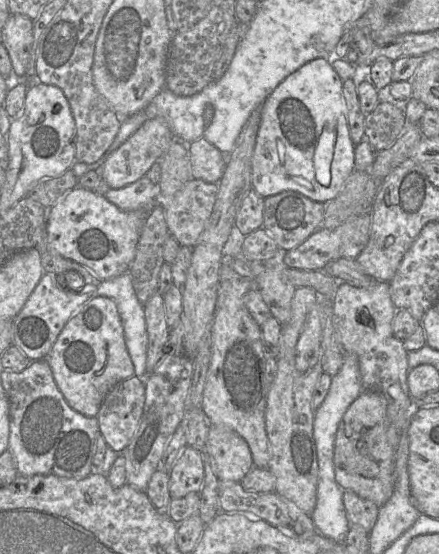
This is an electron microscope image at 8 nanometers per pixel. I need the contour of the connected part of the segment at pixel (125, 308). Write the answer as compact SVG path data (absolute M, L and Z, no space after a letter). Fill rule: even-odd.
M129 272L100 282L97 296L112 299L121 318L128 354L134 365L134 375L147 376L146 357L148 337L143 305L138 301Z

